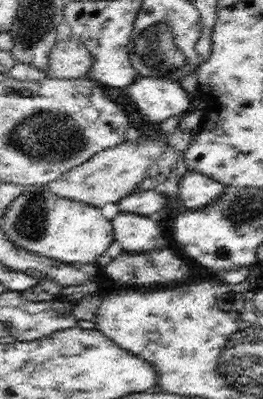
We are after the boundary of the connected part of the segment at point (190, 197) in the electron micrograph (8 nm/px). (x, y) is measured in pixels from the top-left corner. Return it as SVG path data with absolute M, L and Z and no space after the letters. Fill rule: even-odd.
M189 170L179 182L179 196L186 208L198 210L215 204L225 194L225 185L196 170Z

